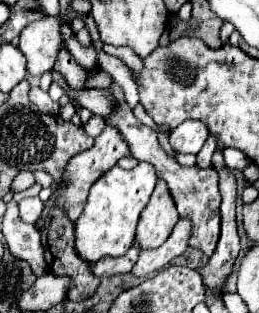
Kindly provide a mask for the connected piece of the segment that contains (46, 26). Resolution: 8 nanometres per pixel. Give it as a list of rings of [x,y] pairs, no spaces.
[[[45,16],[43,20],[37,20],[37,22],[31,22],[23,32],[21,32],[21,38],[19,38],[19,48],[21,52],[25,54],[27,58],[27,70],[31,76],[41,76],[45,74],[47,70],[53,68],[55,60],[57,60],[57,54],[63,46],[63,34],[61,34],[61,28],[63,24],[69,24],[67,18],[63,16]]]

